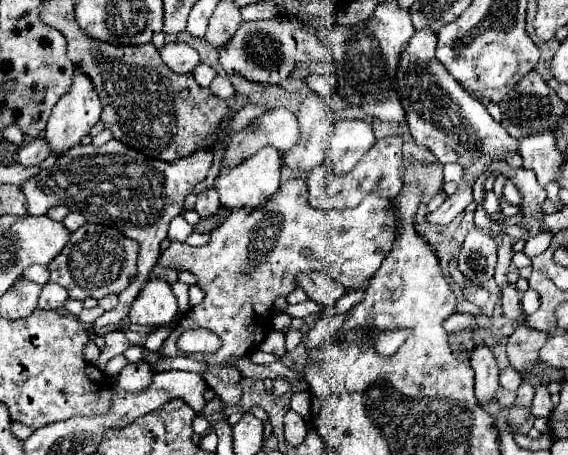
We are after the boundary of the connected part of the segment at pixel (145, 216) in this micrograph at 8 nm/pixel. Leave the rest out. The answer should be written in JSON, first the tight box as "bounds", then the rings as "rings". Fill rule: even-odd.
{"bounds":[22,140,214,328],"rings":[[[110,140],[108,144],[104,146],[76,146],[76,150],[70,150],[68,156],[60,156],[48,170],[42,170],[36,178],[28,180],[24,186],[22,186],[22,192],[28,200],[28,212],[30,214],[46,214],[48,208],[52,206],[58,206],[58,204],[64,204],[68,206],[70,212],[80,212],[86,216],[86,222],[88,224],[104,224],[104,226],[112,226],[112,228],[118,228],[124,232],[126,238],[130,240],[136,240],[140,244],[140,254],[138,254],[138,276],[136,276],[136,282],[132,282],[122,294],[120,294],[120,302],[118,306],[112,310],[112,312],[104,312],[98,320],[96,320],[96,328],[102,328],[102,326],[116,326],[120,324],[126,316],[128,316],[128,310],[130,310],[130,304],[134,302],[134,298],[138,296],[140,288],[144,286],[144,282],[148,280],[148,272],[154,268],[154,264],[158,262],[158,256],[160,256],[160,244],[162,240],[168,236],[168,224],[174,216],[182,214],[182,204],[188,196],[188,192],[206,178],[210,166],[212,166],[212,160],[214,160],[214,150],[210,148],[208,152],[202,150],[202,152],[194,152],[192,156],[188,158],[182,158],[178,162],[160,162],[160,160],[148,160],[144,158],[144,154],[128,148],[126,144],[118,142],[118,140]]]}

